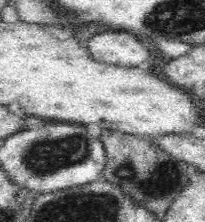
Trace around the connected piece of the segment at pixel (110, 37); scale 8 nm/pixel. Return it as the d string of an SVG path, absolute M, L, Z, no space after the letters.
M109 30L91 37L88 42L92 58L120 67L148 65L149 49L131 32Z

